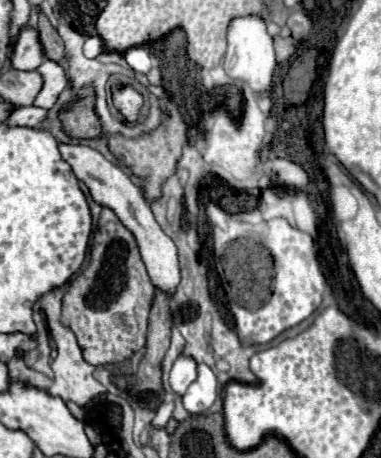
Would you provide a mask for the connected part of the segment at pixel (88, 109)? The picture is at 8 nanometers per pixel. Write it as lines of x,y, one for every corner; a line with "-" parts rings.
82,87
78,91
78,99
68,111
60,111
58,119
62,121
62,129
74,139
96,139
102,137
102,125
94,111
96,93
94,87

